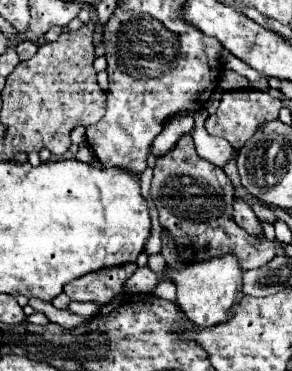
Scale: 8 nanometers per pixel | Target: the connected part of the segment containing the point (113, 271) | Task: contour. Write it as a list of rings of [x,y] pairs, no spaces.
[[[136,262],[122,264],[122,268],[102,268],[68,282],[64,292],[68,294],[70,300],[78,302],[92,300],[98,304],[108,304],[108,300],[122,294],[122,284],[132,276],[136,268],[138,268]]]

